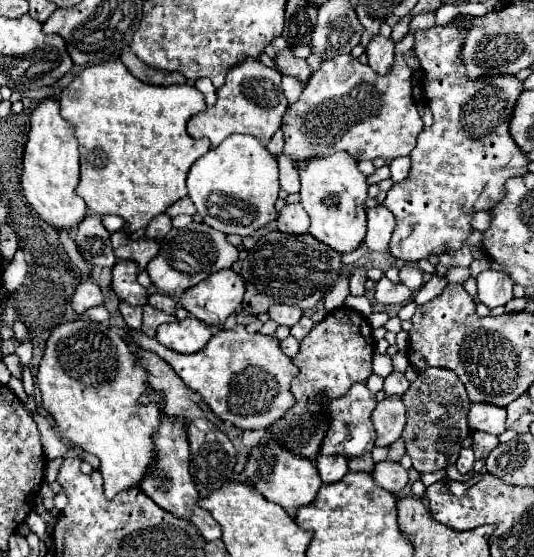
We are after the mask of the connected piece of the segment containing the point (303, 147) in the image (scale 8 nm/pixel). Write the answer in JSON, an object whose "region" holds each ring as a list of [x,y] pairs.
{"region":[[[408,33],[400,43],[395,44],[395,61],[392,71],[386,75],[376,75],[370,69],[370,65],[362,65],[352,55],[338,55],[330,61],[324,61],[320,69],[310,77],[300,99],[292,103],[282,117],[280,129],[286,141],[284,155],[288,155],[294,165],[300,165],[302,161],[308,161],[314,157],[328,157],[330,153],[336,153],[336,151],[352,153],[356,161],[376,159],[376,157],[392,161],[396,157],[408,155],[414,149],[416,137],[424,127],[412,99],[412,69],[406,65],[402,57],[413,45],[412,33]]]}

